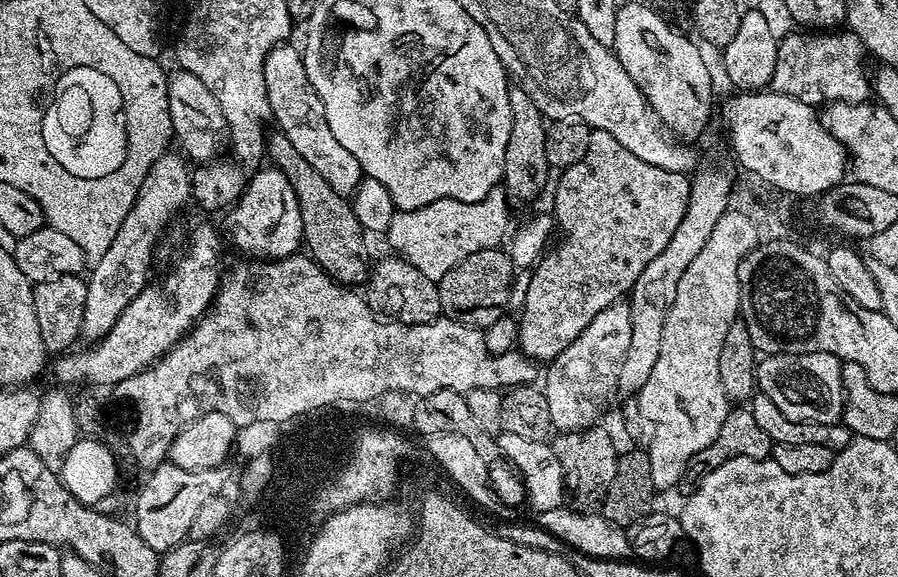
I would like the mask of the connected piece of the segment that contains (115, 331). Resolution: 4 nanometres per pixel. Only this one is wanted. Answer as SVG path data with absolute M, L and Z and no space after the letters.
M200 224L188 240L188 249L172 268L168 281L161 288L144 287L105 336L93 343L89 352L69 351L55 357L52 372L57 385L80 384L89 380L92 384L114 386L126 378L151 367L161 360L183 336L188 335L204 313L212 306L222 279L222 271L216 263L220 260L220 236L208 224Z

